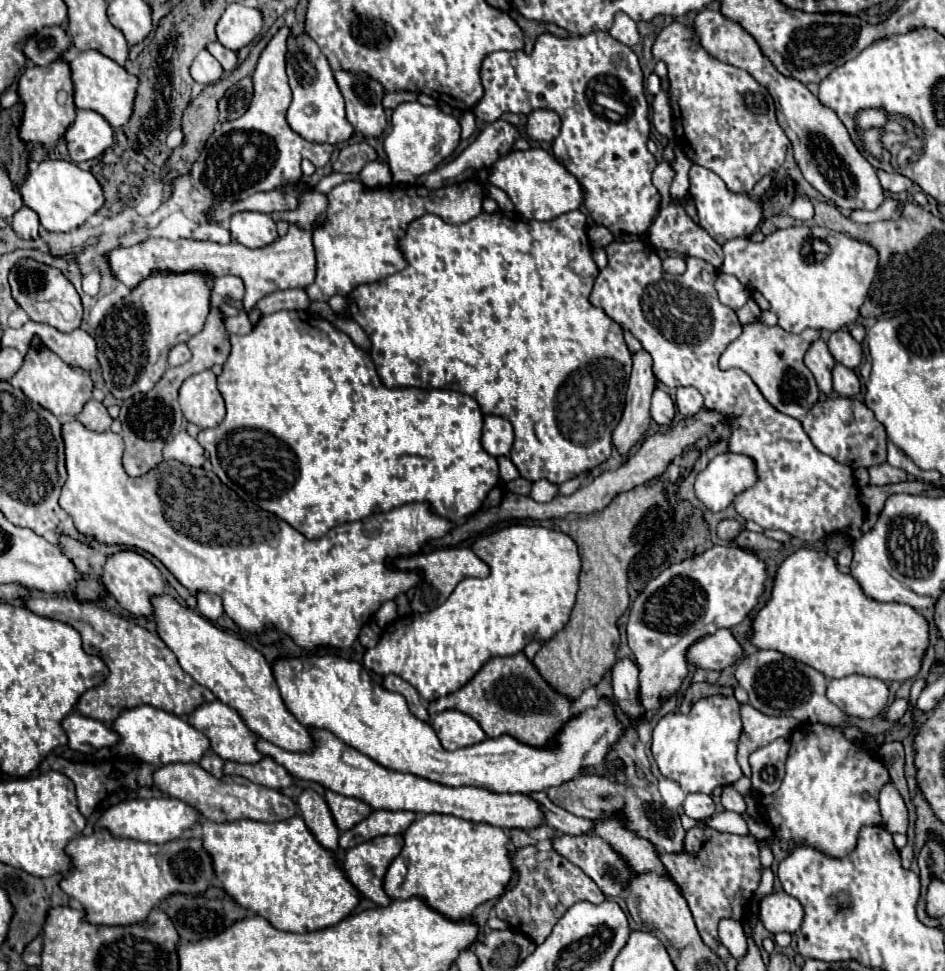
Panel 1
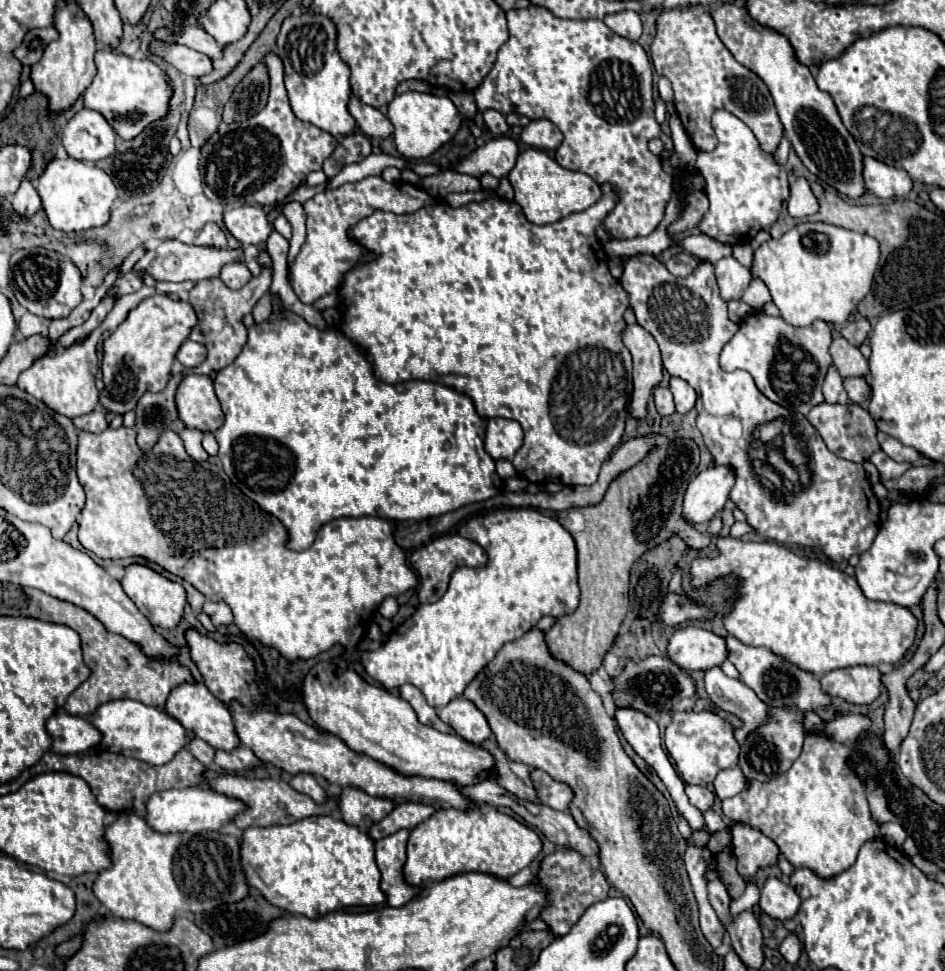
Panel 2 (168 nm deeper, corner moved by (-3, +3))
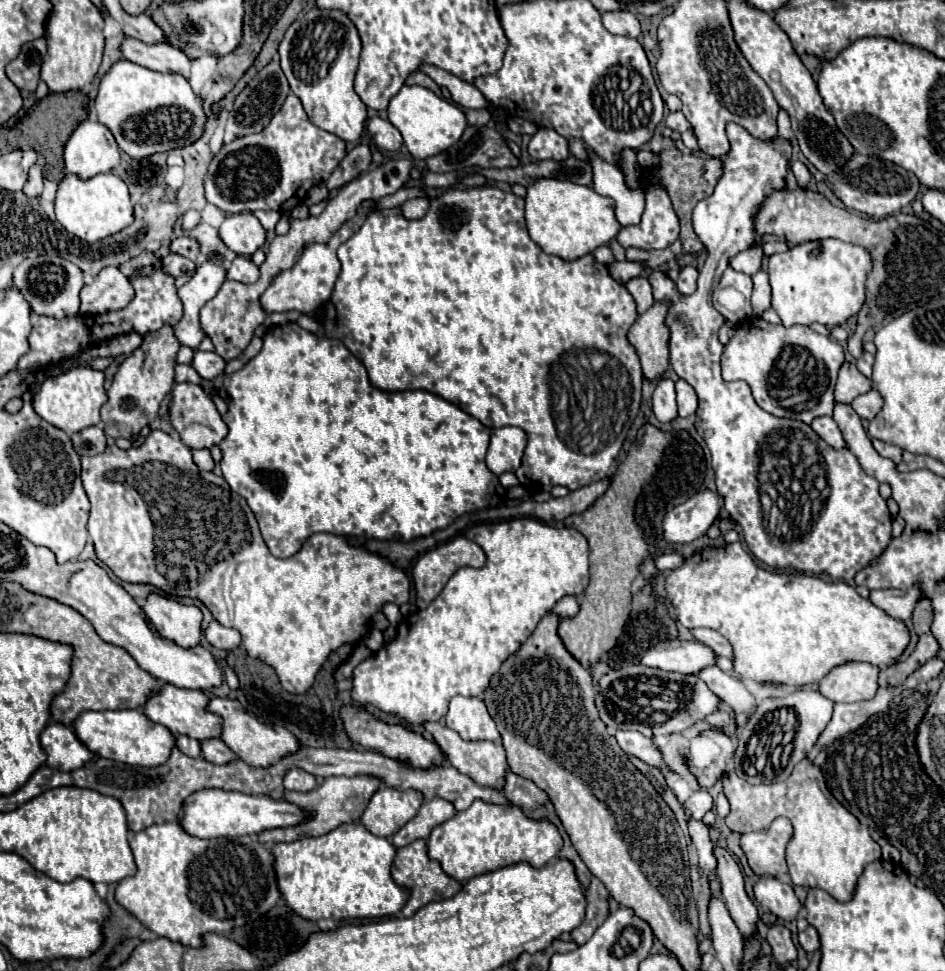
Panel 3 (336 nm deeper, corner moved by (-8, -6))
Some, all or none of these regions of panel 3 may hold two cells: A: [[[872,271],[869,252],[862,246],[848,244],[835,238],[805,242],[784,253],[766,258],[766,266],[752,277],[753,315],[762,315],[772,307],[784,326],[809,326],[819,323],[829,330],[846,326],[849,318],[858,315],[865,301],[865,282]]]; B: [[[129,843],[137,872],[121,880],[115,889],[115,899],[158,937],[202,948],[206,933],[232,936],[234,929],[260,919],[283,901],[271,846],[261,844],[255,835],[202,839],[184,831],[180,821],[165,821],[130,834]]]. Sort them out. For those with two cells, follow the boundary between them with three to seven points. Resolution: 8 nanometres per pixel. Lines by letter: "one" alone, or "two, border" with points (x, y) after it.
A: two, border (765, 267), (771, 293), (771, 306)
B: one

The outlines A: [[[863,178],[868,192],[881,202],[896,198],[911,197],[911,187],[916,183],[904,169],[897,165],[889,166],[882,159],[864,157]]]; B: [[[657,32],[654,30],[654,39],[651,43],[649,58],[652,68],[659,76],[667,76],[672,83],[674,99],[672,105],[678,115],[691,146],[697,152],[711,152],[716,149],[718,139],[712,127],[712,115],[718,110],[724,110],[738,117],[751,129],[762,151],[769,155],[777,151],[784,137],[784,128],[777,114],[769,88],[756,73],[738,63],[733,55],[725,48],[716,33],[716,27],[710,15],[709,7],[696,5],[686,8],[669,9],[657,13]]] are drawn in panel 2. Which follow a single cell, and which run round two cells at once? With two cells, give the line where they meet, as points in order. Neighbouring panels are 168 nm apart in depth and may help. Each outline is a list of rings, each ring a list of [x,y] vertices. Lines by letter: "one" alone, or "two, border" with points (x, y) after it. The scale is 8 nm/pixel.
A: one
B: one

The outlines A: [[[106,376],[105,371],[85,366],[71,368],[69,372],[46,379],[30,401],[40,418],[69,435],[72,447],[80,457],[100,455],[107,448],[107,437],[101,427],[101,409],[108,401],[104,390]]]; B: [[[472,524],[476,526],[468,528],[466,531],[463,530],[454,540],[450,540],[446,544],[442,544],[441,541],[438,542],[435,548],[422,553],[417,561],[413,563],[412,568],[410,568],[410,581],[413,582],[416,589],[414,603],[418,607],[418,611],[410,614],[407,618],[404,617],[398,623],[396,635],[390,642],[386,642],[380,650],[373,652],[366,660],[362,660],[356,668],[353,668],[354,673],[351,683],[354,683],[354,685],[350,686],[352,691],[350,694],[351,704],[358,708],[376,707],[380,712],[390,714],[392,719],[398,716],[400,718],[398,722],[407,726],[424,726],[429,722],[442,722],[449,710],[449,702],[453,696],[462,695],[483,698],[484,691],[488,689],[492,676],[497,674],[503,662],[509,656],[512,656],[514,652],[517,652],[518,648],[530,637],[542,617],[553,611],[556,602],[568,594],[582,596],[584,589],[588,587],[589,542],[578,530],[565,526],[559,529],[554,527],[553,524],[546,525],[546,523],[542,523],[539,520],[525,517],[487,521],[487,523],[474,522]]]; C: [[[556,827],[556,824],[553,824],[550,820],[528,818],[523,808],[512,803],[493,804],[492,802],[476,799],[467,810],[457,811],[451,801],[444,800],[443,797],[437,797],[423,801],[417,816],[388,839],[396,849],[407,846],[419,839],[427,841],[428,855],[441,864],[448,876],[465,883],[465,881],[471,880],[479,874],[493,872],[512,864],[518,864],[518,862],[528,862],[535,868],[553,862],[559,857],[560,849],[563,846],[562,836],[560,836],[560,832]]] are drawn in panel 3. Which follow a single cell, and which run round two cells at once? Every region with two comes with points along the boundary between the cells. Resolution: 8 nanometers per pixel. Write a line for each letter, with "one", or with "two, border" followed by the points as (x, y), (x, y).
A: two, border (100, 426), (89, 425), (78, 431), (73, 431), (69, 435)
B: two, border (461, 534), (483, 551), (484, 563), (479, 567), (460, 567), (436, 597), (418, 610)
C: two, border (456, 810), (451, 817), (440, 823), (429, 834), (427, 841)

